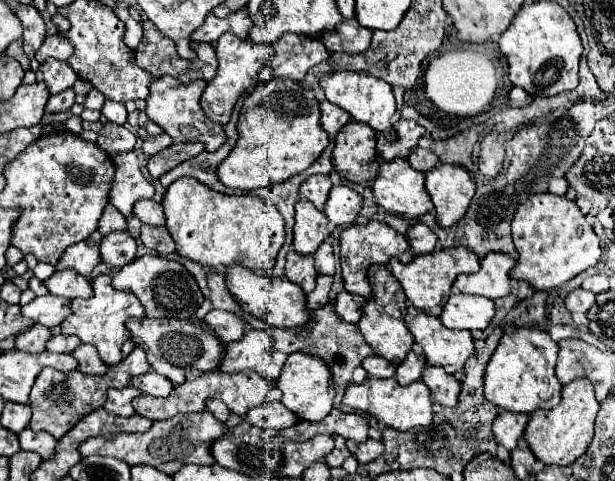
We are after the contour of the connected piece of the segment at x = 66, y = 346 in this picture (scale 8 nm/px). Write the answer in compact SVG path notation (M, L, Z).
M53 335L47 343L47 351L51 353L73 353L75 347L81 341L77 337L67 337L67 335Z

